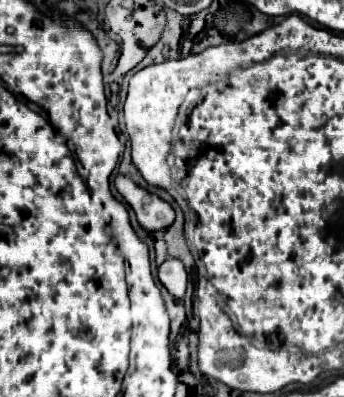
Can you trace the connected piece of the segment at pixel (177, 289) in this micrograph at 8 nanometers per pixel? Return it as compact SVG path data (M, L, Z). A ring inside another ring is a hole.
M178 258L164 260L162 266L158 268L158 278L168 288L168 292L172 296L176 296L176 298L184 296L188 274L186 274L186 268L184 268L182 260L178 260Z

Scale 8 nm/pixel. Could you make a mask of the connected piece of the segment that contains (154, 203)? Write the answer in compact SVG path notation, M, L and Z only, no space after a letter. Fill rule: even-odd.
M118 174L114 184L118 192L124 196L124 200L136 212L140 226L144 226L150 232L172 226L176 218L174 208L166 200L162 200L158 194L148 192L146 188L140 188L136 182L132 182L130 176L124 176L124 174Z

